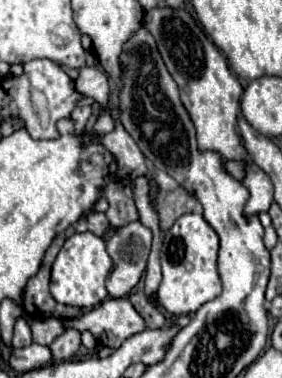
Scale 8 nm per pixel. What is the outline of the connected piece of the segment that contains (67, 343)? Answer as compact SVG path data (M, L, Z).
M66 328L50 346L54 360L68 360L80 348L80 332L74 328Z

